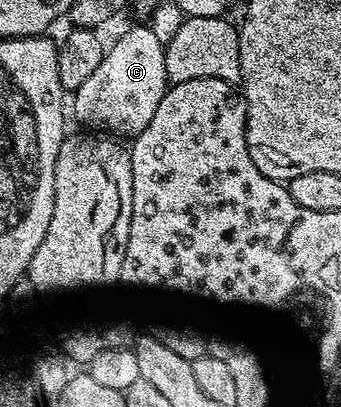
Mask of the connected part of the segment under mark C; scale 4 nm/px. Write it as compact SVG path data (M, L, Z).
M150 26L130 28L105 50L101 64L73 92L72 113L80 113L90 123L123 131L128 137L139 135L169 86L164 48Z

